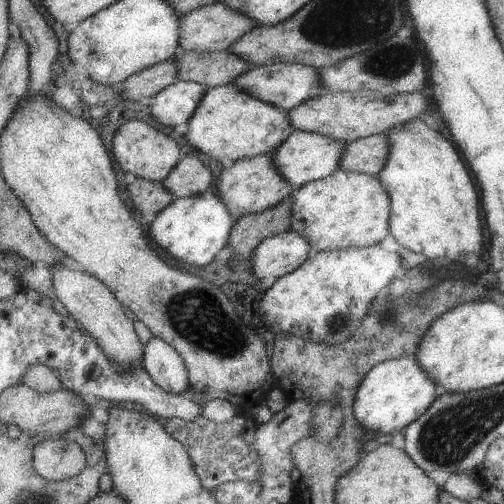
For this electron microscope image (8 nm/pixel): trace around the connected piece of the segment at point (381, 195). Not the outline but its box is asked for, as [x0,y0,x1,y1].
[291,167,391,255]

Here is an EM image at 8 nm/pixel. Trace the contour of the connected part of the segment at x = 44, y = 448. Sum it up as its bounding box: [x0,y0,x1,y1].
[33,437,85,481]

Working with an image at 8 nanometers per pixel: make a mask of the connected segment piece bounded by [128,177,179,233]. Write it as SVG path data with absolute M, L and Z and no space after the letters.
M137 177L128 187L128 191L130 200L137 209L139 223L147 233L151 231L151 226L159 214L179 199L161 181L151 181L144 177Z

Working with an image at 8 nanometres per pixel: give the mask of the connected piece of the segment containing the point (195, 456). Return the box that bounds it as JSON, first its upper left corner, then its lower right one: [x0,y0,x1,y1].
[166,415,262,492]

